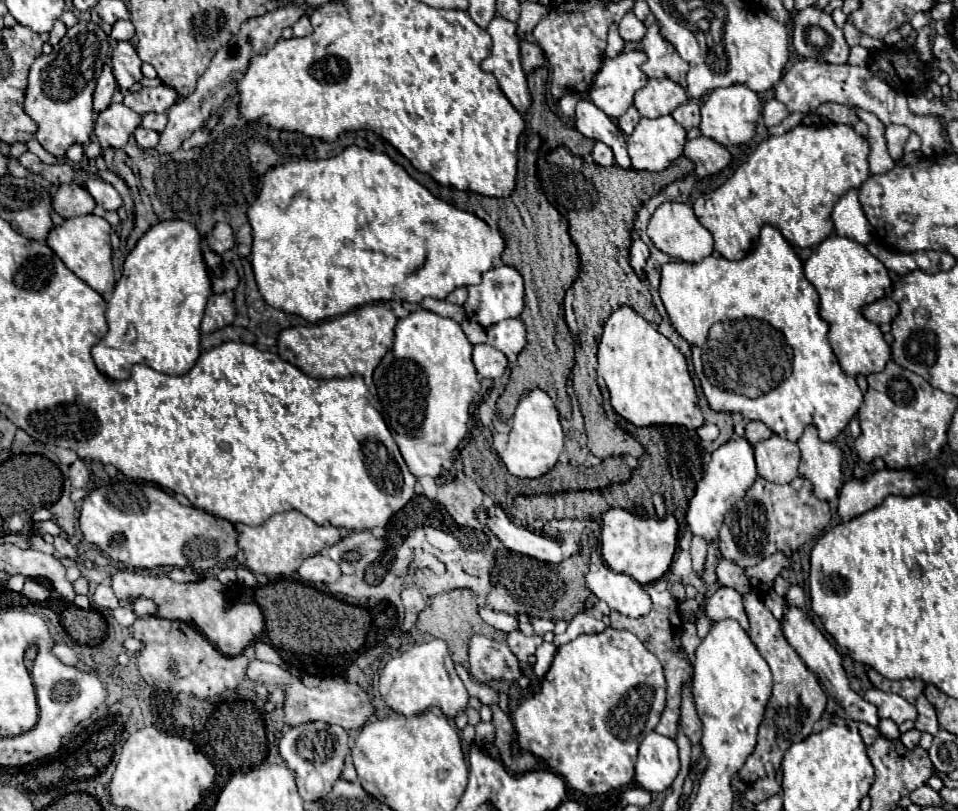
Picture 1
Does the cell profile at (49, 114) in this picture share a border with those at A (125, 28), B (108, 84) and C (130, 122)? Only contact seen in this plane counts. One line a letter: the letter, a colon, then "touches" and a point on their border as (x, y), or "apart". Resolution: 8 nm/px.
A: touches (109, 36)
B: touches (95, 88)
C: touches (93, 123)

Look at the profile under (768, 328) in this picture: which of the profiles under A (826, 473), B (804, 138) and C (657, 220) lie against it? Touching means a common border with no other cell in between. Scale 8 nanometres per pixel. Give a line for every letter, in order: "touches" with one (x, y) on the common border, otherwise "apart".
A: touches (817, 433)
B: touches (756, 243)
C: touches (693, 262)

